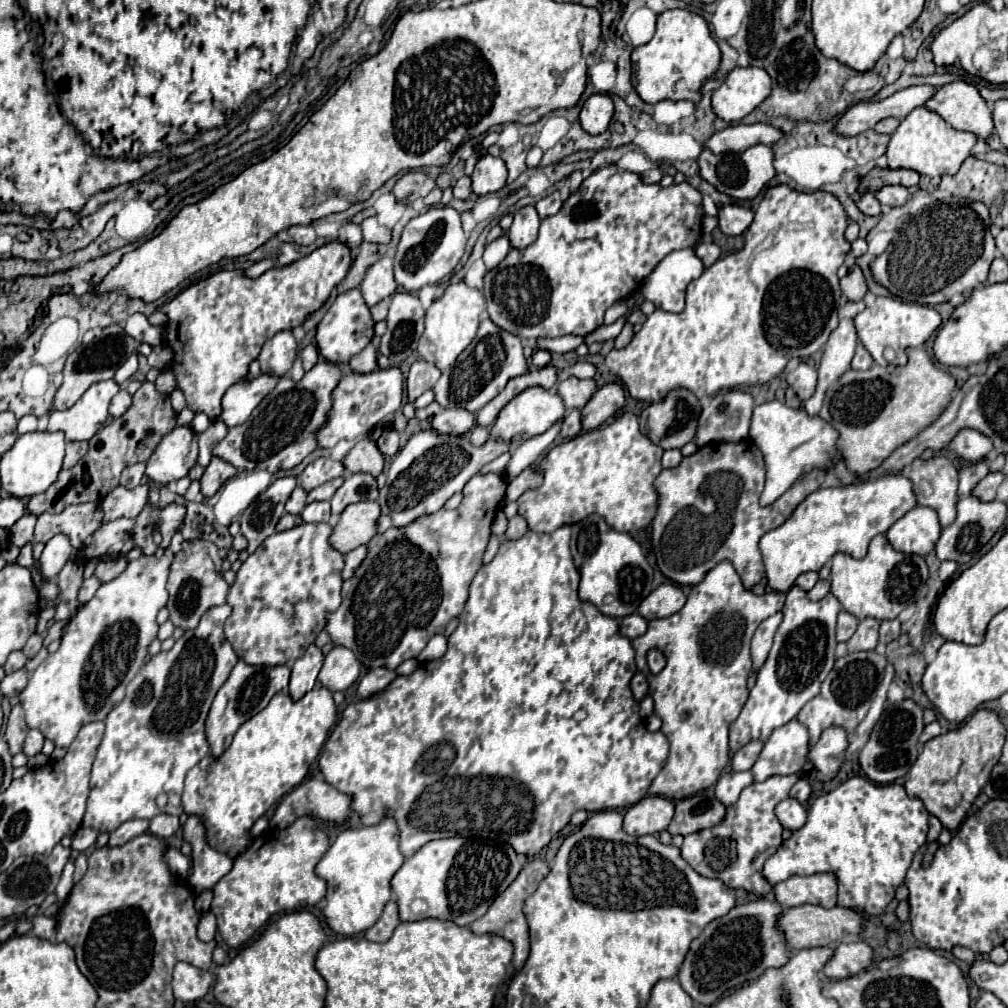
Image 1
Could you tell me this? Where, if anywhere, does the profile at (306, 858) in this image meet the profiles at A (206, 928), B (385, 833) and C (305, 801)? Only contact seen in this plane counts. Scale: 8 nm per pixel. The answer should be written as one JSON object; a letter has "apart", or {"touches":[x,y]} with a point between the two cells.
{"A":{"touches":[216,922]},"B":{"touches":[319,875]},"C":{"touches":[294,821]}}

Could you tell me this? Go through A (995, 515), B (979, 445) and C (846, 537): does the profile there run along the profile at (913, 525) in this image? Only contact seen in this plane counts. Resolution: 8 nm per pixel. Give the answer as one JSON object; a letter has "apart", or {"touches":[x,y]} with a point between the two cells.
{"A":{"touches":[937,540]},"B":"apart","C":{"touches":[900,517]}}

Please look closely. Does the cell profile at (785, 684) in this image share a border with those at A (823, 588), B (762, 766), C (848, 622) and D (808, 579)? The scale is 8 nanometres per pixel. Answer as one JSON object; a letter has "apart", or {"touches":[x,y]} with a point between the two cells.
{"A":{"touches":[815,601]},"B":{"touches":[779,727]},"C":{"touches":[835,626]},"D":{"touches":[801,588]}}

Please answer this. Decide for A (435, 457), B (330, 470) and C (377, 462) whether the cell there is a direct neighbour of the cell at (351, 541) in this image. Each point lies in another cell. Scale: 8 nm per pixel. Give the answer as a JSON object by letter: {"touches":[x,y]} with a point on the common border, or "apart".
{"A":{"touches":[380,506]},"B":"apart","C":"apart"}

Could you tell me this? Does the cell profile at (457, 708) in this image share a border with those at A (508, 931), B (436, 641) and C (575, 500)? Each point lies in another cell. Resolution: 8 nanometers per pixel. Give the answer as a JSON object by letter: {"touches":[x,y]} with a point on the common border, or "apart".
{"A":{"touches":[533,858]},"B":{"touches":[437,658]},"C":{"touches":[548,532]}}

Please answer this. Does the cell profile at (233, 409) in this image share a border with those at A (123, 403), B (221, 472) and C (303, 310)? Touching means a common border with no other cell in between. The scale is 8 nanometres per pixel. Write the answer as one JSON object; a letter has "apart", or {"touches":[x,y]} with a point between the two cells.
{"A":"apart","B":"apart","C":{"touches":[225,392]}}

